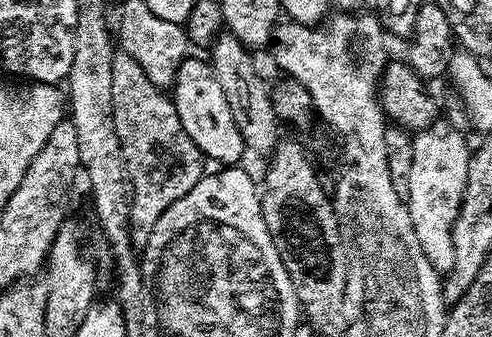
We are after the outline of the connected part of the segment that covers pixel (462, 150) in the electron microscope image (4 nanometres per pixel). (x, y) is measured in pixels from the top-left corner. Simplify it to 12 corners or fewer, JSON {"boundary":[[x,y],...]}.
{"boundary":[[437,122],[412,137],[405,198],[421,250],[446,274],[471,148]]}

